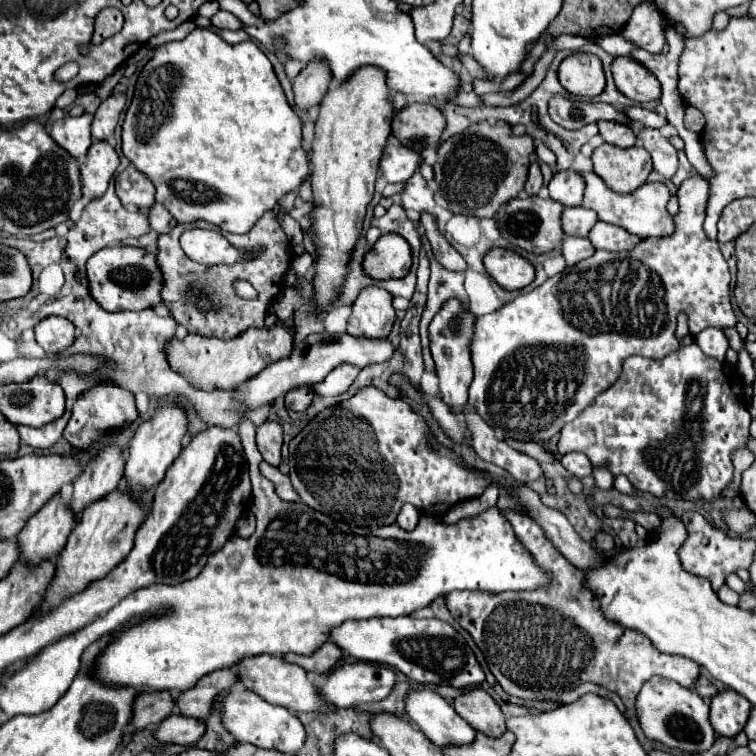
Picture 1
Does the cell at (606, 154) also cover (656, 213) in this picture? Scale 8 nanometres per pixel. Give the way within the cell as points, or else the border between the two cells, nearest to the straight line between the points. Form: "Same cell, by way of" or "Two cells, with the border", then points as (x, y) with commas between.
Two cells, with the border (594, 172), (603, 179), (607, 187), (620, 194), (634, 193), (641, 185), (647, 182)

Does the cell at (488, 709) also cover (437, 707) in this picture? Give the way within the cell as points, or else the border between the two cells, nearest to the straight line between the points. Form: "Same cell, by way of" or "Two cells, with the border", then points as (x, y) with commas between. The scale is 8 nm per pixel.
Two cells, with the border (451, 702), (453, 709), (455, 709), (455, 711), (467, 723), (469, 723), (469, 725), (471, 725), (471, 727), (473, 727), (473, 729), (476, 732)

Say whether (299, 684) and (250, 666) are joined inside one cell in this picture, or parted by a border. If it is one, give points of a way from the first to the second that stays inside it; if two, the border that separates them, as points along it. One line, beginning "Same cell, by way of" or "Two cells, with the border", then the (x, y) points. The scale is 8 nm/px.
Same cell, by way of (277, 683)

